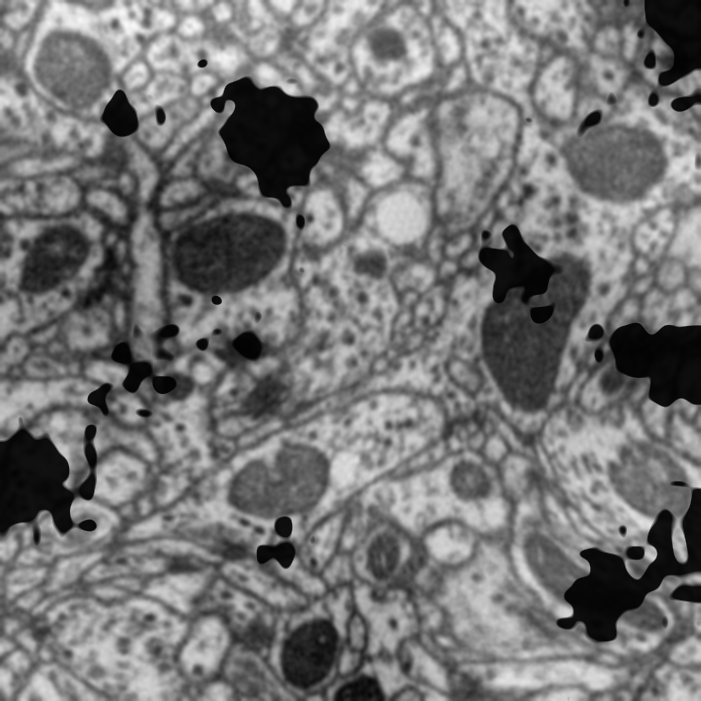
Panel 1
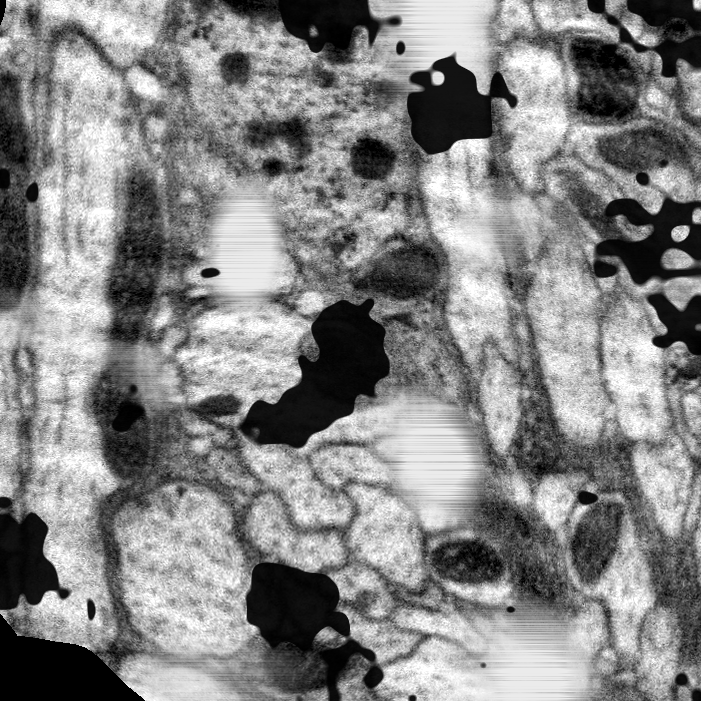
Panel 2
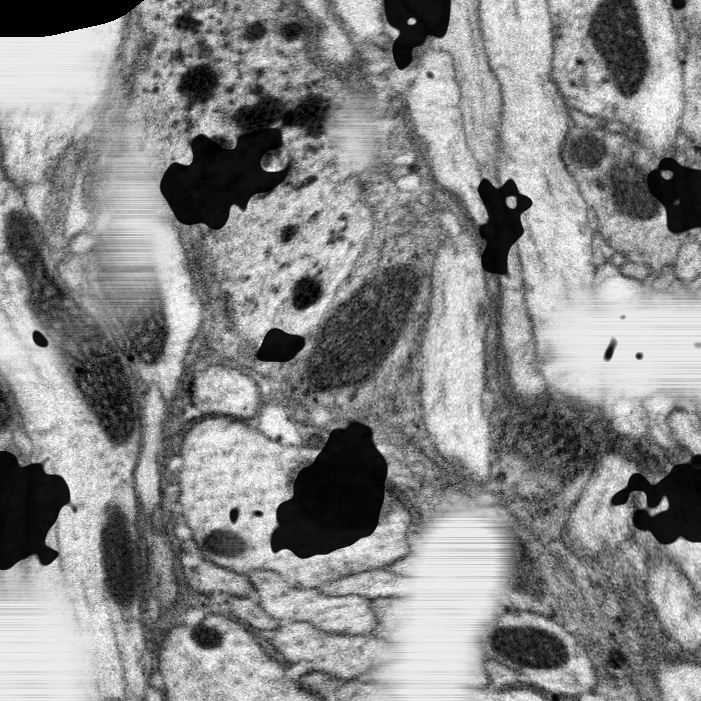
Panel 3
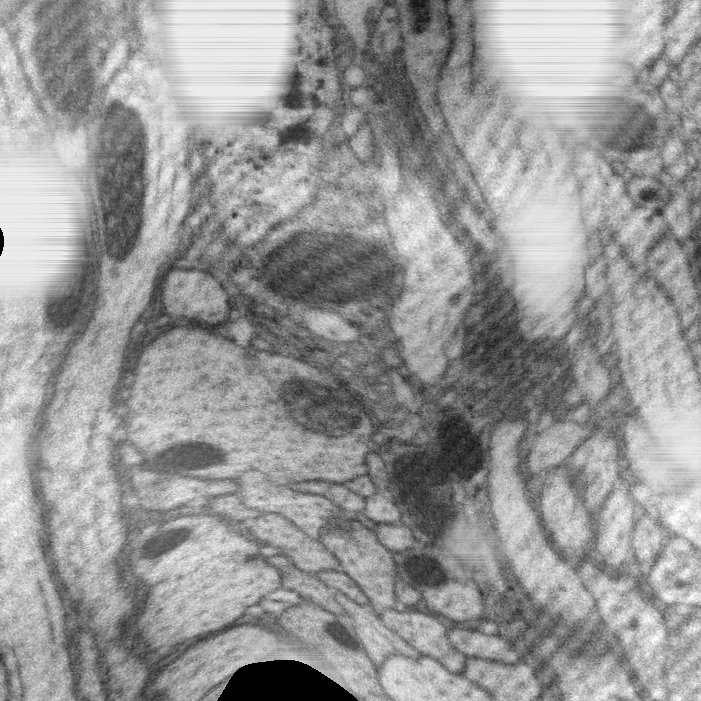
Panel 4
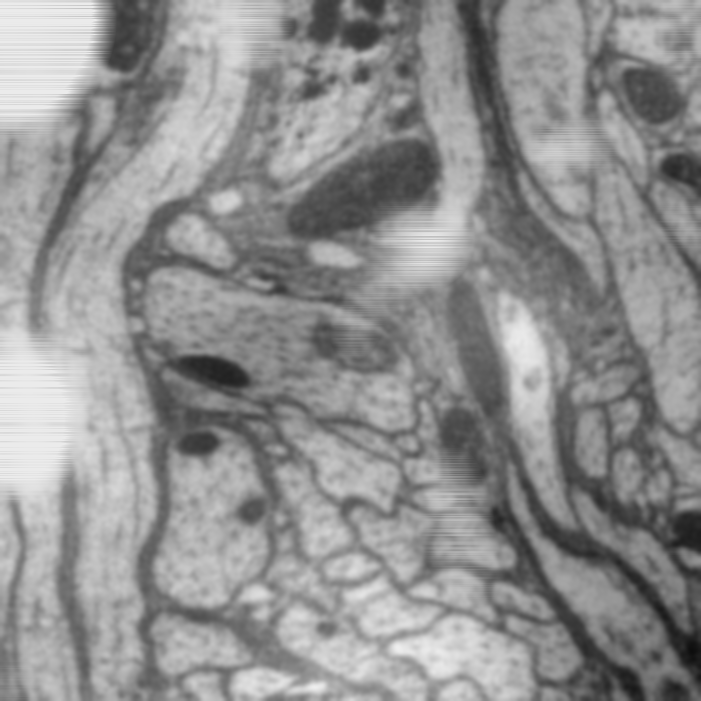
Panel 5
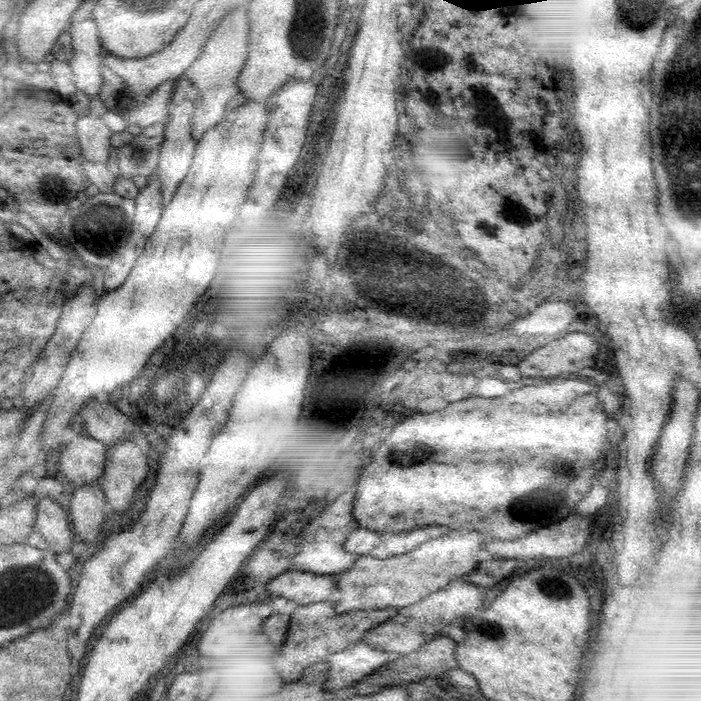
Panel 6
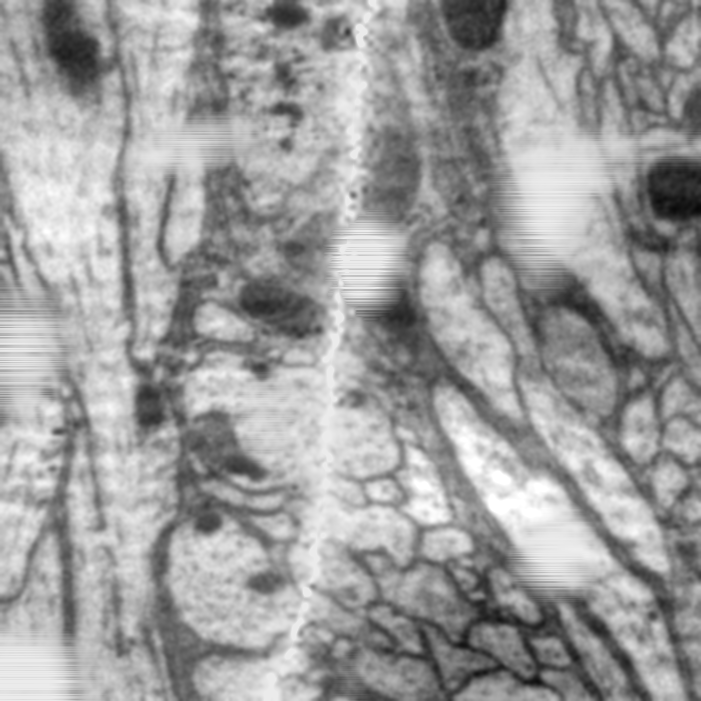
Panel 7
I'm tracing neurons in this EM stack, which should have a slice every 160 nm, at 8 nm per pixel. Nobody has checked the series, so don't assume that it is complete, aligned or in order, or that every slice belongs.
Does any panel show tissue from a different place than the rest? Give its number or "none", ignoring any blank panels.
1

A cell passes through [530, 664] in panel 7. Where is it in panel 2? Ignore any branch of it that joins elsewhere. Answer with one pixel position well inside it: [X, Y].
[458, 627]

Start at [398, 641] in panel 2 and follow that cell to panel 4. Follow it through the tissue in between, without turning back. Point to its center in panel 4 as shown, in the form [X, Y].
[371, 630]

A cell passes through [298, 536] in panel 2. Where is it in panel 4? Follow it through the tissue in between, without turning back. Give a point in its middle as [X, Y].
[310, 556]

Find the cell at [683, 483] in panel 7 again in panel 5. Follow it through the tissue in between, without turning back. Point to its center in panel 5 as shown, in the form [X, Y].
[626, 471]

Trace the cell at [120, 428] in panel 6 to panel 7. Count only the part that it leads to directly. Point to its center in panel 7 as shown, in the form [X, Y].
[680, 396]

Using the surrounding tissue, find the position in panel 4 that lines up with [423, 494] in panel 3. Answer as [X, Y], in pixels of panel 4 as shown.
[379, 416]

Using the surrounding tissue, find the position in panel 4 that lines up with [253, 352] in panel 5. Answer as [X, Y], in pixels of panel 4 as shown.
[250, 426]

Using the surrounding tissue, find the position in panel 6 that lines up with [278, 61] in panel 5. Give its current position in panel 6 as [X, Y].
[555, 188]

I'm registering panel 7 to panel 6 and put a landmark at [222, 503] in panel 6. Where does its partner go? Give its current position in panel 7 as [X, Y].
[520, 467]

